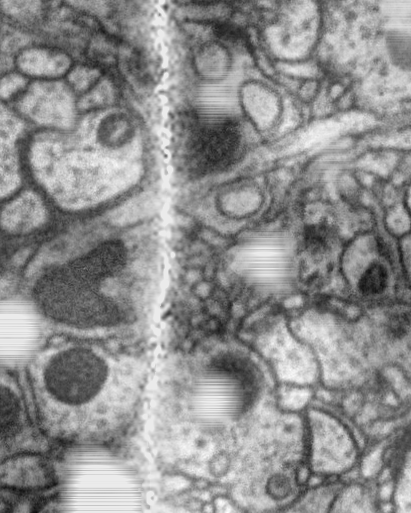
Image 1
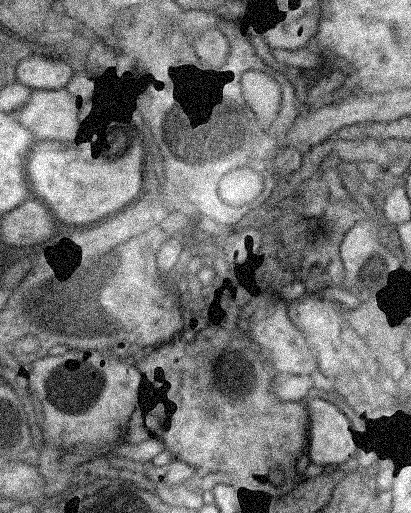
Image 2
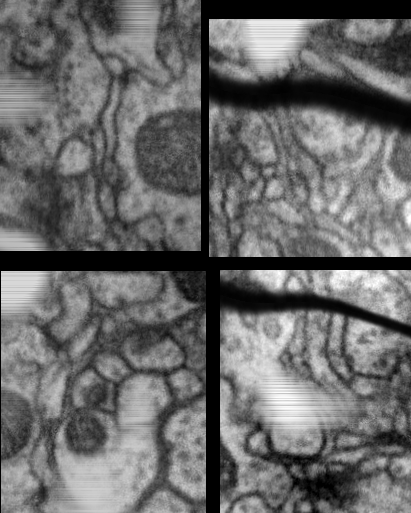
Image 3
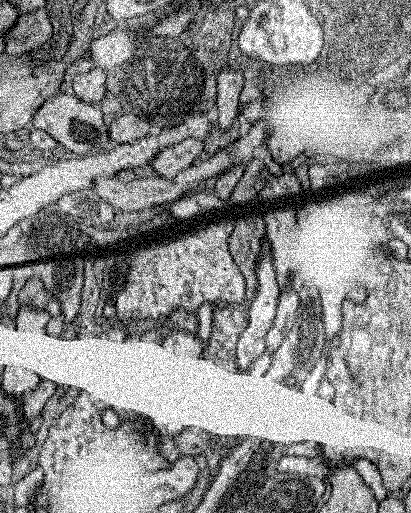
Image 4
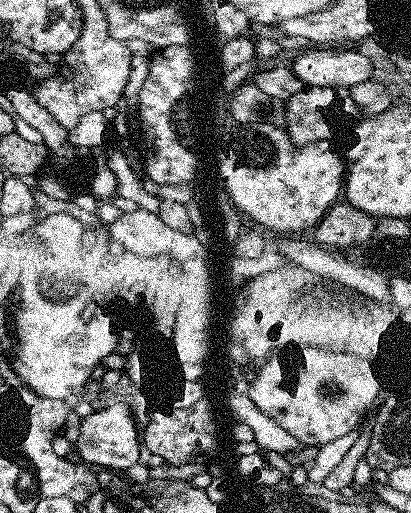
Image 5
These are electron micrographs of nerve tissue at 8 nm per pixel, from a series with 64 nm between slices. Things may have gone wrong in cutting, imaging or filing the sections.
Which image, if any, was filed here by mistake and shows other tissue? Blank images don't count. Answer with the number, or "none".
4

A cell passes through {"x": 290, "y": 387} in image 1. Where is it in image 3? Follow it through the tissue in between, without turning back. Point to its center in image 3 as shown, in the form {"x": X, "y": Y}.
{"x": 367, "y": 388}

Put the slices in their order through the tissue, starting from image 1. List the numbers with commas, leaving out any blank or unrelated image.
1, 2, 5, 3

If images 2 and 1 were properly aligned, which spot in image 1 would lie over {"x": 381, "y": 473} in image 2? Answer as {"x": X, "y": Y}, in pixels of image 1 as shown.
{"x": 381, "y": 484}

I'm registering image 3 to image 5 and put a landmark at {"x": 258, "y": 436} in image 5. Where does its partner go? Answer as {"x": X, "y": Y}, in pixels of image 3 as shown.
{"x": 283, "y": 156}

